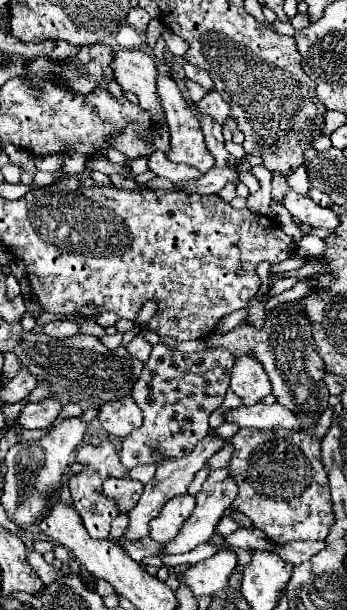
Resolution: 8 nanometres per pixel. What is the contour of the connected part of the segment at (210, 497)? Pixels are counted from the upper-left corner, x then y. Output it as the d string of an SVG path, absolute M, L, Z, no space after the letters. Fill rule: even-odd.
M226 468L210 472L210 476L206 478L206 482L202 486L202 492L196 496L194 514L184 522L184 526L180 528L180 532L178 532L178 536L174 540L162 544L162 554L184 554L184 552L192 550L194 546L198 546L202 542L208 542L212 538L212 534L214 534L216 524L220 522L224 512L230 508L234 498L236 498L236 482L232 482L232 478L228 478Z

